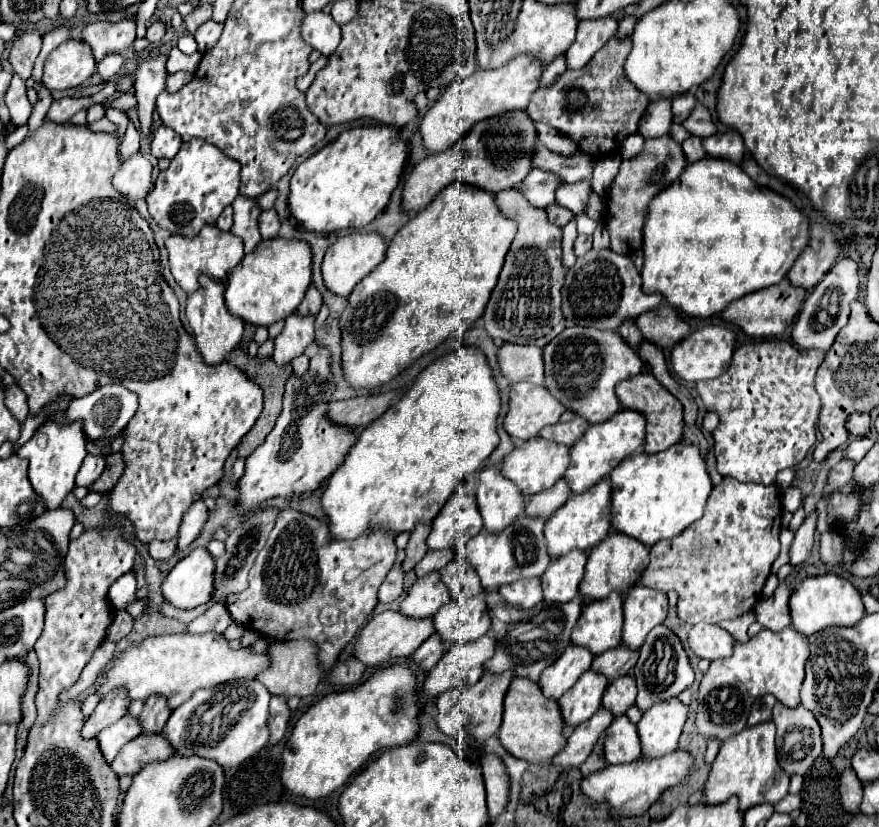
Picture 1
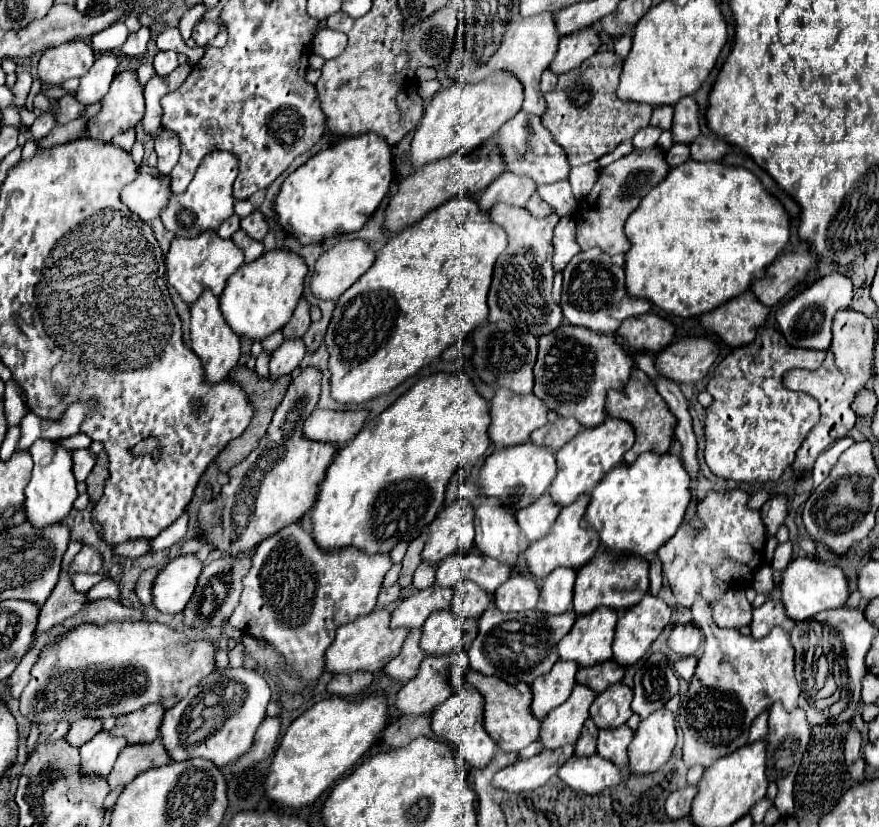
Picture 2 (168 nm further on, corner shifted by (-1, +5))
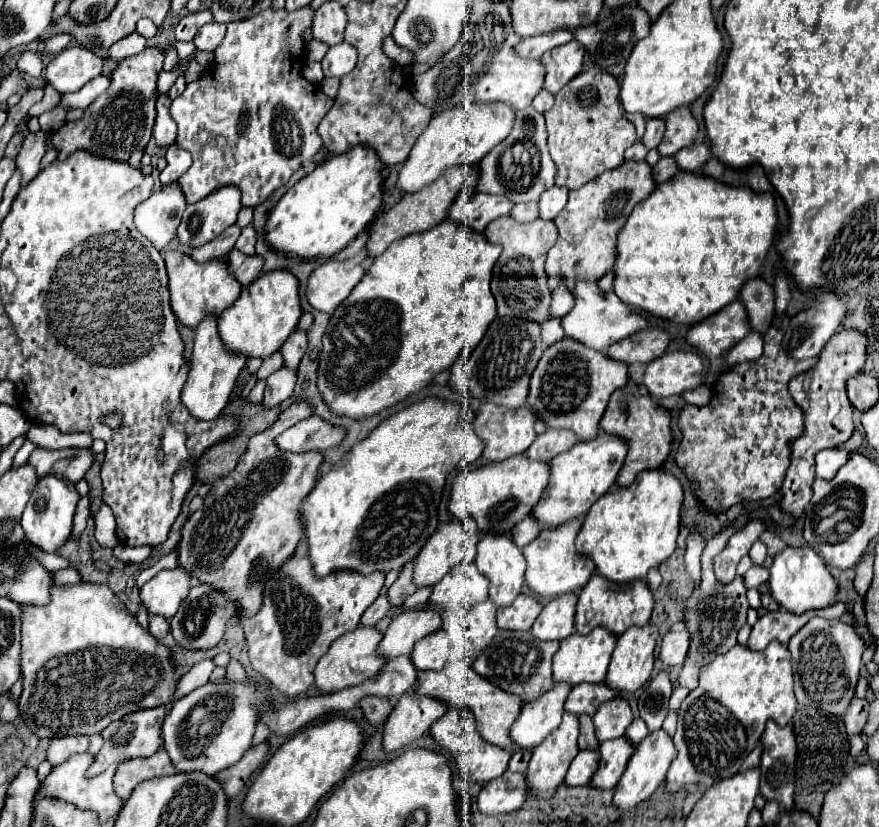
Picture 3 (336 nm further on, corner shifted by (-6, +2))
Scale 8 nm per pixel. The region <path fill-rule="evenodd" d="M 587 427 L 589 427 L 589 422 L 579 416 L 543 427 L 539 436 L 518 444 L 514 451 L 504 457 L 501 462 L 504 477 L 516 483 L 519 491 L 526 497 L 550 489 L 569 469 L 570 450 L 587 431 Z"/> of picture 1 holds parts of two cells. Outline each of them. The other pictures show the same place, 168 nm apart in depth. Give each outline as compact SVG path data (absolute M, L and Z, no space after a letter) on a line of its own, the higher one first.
M573 416L572 420L560 421L543 427L539 437L573 447L587 431L589 422L584 417Z
M533 437L528 441L518 444L509 455L502 460L502 473L504 477L516 483L520 492L529 497L550 489L564 472L569 469L571 447L562 443L556 443L544 437Z

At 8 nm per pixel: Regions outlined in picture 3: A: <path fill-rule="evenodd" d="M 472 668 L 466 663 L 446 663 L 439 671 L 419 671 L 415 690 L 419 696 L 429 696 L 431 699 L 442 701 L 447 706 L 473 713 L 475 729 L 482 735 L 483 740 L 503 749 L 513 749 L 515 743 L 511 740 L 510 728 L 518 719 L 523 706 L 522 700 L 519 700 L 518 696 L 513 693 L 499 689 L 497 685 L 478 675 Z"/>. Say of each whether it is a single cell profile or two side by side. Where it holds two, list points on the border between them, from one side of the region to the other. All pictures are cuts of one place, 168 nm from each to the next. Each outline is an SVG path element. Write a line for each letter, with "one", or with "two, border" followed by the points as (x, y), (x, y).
A: one

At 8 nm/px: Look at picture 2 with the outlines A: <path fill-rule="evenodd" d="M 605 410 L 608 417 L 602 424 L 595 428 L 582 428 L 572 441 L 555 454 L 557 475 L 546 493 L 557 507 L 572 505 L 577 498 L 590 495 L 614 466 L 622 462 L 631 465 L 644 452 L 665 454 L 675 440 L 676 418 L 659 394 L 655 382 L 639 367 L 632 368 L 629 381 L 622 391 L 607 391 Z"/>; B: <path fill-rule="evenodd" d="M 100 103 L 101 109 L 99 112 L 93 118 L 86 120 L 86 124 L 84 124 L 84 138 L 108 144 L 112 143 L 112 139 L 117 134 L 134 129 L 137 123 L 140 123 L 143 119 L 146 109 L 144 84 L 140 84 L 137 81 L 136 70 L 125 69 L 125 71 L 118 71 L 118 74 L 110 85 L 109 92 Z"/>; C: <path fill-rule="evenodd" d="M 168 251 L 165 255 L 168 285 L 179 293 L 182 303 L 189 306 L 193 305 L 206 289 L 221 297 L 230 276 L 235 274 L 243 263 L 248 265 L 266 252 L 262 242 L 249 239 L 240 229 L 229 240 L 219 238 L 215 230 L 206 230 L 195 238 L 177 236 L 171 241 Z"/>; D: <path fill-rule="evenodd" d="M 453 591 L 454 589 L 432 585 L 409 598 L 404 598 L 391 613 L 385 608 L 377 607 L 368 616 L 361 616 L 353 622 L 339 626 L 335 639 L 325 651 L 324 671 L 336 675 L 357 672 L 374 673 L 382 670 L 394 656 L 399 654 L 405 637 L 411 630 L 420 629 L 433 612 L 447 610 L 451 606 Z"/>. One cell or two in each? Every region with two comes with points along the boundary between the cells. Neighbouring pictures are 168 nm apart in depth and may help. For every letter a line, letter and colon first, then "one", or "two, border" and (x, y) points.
A: two, border (608, 417), (623, 419), (633, 430), (634, 442), (623, 455), (623, 461)
B: one
C: two, border (231, 239), (241, 251), (244, 262)
D: two, border (390, 613), (388, 623), (390, 627), (407, 628), (410, 630)

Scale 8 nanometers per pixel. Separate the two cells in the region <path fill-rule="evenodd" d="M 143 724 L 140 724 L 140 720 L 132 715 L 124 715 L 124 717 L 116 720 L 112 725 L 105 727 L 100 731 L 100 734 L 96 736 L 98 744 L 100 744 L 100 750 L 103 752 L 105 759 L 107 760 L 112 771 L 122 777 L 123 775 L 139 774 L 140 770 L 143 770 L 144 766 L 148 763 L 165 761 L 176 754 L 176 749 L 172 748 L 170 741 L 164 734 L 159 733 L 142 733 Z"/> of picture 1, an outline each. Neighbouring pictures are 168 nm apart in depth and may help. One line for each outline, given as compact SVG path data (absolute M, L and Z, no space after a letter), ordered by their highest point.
M127 714L100 731L95 739L100 744L100 750L108 764L114 761L121 747L132 742L132 739L136 739L142 733L142 730L143 724L140 724L139 718Z
M141 733L132 742L123 745L109 765L118 777L135 776L148 763L165 761L174 754L176 749L172 748L164 734Z

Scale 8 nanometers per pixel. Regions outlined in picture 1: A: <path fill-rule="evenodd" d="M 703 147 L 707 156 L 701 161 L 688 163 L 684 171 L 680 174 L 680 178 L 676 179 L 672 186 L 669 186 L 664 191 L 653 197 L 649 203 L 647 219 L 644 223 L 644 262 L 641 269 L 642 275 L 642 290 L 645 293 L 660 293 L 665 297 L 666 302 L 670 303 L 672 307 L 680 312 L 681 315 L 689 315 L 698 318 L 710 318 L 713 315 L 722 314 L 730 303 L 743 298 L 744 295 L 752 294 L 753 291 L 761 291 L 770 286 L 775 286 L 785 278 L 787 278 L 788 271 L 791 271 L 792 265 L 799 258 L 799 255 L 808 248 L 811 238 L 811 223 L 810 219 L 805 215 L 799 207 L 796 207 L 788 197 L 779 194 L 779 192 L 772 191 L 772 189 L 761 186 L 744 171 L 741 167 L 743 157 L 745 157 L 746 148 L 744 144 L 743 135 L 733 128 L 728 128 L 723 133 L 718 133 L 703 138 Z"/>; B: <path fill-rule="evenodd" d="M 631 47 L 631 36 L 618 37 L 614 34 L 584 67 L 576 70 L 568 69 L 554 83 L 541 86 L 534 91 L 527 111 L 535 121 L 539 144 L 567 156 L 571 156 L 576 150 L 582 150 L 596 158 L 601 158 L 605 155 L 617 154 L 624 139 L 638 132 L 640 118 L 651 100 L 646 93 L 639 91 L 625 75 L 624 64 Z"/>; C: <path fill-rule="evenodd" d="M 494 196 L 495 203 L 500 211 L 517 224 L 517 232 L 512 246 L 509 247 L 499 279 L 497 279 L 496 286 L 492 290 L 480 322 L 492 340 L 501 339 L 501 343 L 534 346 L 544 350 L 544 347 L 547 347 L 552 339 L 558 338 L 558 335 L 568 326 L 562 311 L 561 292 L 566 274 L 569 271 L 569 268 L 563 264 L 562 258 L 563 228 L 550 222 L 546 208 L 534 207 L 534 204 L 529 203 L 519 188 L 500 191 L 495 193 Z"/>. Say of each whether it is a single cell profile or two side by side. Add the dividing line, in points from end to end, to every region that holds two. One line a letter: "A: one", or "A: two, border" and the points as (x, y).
A: two, border (707, 156), (727, 158), (740, 164)
B: two, border (535, 122), (543, 122), (552, 126), (571, 139), (579, 149)
C: one

